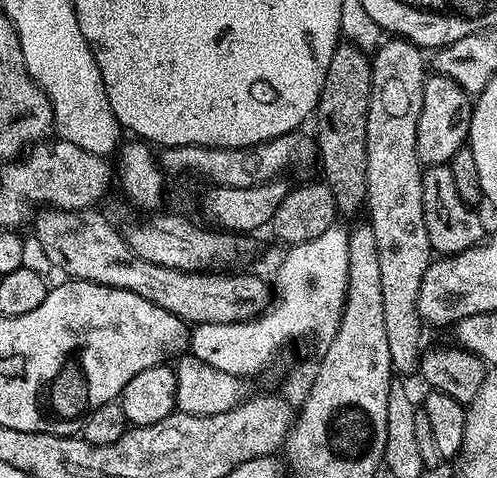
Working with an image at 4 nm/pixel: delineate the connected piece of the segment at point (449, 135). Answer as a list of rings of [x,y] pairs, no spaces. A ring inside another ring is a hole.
[[[427,75],[423,106],[416,125],[416,154],[423,165],[449,165],[456,150],[467,147],[470,138],[472,96],[447,76]]]

